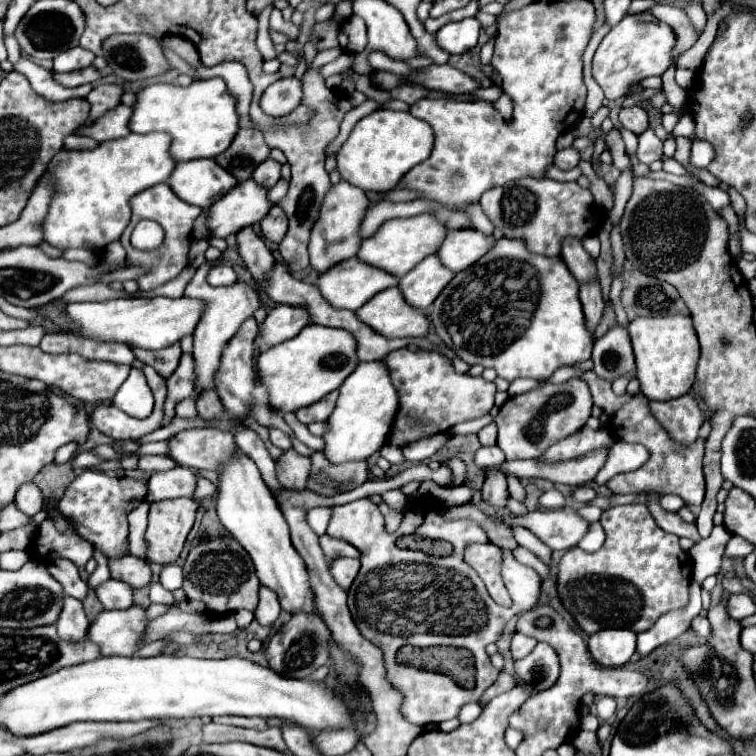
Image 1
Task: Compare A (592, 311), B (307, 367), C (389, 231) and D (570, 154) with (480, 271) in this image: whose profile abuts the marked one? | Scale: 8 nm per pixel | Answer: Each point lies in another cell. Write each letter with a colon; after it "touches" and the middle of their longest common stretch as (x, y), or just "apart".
A: touches (583, 313)
B: apart
C: apart
D: apart

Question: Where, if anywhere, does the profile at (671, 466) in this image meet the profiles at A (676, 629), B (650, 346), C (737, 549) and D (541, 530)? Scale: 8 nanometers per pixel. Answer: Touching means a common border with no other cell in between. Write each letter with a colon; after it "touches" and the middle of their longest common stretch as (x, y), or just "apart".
A: apart
B: touches (644, 395)
C: apart
D: apart

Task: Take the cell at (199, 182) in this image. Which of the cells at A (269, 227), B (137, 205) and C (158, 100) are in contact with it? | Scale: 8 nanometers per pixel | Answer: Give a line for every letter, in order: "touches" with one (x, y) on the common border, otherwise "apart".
A: apart
B: touches (181, 199)
C: touches (195, 159)

